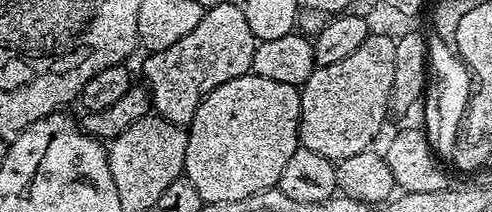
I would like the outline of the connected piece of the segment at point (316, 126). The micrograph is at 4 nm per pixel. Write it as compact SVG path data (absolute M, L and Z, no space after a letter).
M371 34L348 58L332 62L332 66L315 67L300 88L302 117L298 138L301 147L316 150L316 154L324 154L324 158L335 162L367 151L386 120L386 112L391 111L395 62L395 37Z

